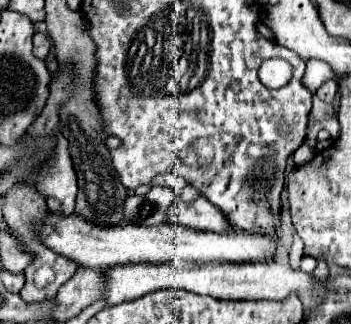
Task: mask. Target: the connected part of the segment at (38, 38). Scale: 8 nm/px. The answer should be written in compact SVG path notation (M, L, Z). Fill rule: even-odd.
M36 33L34 35L34 55L36 57L46 59L50 47L52 47L52 43L50 43L50 37L48 35L44 35L44 33Z

